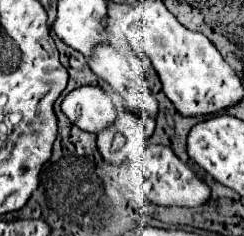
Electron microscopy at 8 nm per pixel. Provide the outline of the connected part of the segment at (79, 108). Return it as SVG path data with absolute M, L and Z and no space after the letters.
M97 85L73 89L65 95L61 109L73 125L89 133L99 133L99 129L105 129L117 117L115 105Z

